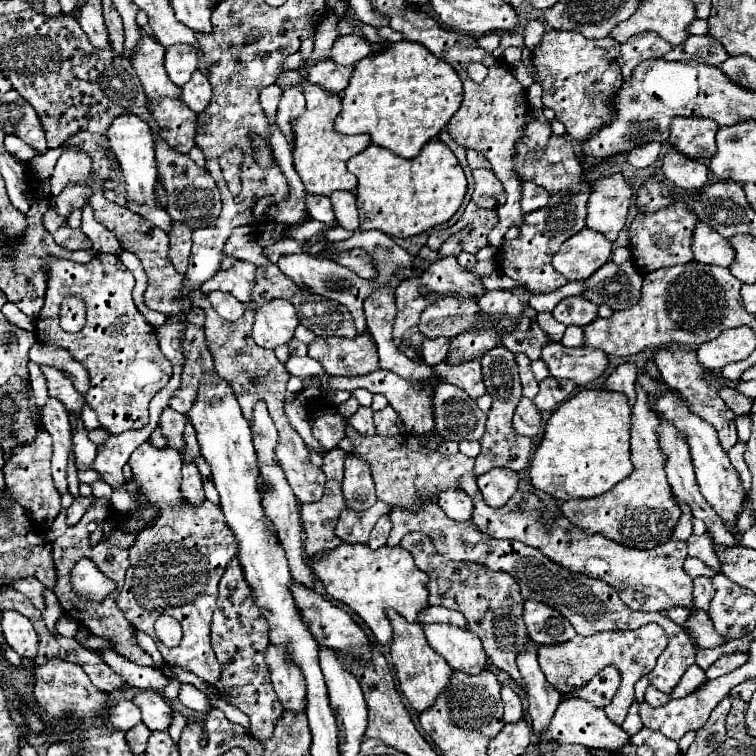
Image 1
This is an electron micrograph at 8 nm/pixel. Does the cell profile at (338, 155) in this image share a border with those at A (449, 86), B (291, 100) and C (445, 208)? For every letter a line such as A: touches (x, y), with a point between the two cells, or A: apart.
A: touches (346, 133)
B: touches (299, 116)
C: touches (350, 171)

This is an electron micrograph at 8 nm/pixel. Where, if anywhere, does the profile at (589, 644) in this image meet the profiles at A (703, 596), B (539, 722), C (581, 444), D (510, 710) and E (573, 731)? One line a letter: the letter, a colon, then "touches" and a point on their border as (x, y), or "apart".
A: apart
B: touches (544, 673)
C: apart
D: apart
E: touches (610, 719)

